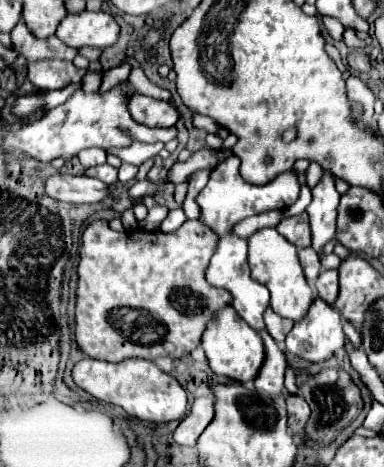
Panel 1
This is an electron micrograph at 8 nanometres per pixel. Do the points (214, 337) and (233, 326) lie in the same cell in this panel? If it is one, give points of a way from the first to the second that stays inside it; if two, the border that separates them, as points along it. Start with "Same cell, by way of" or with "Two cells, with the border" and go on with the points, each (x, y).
Same cell, by way of (224, 331)

